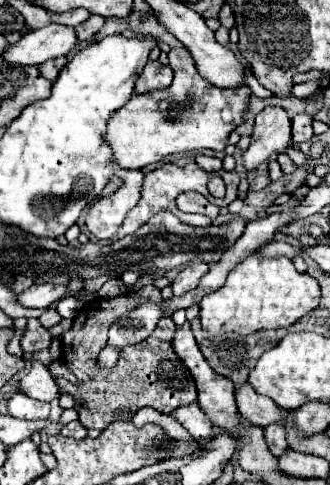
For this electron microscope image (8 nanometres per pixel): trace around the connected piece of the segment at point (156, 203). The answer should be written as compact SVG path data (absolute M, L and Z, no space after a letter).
M193 162L193 164L187 164L187 166L183 166L183 168L179 168L179 166L175 166L175 164L163 164L161 168L147 172L147 174L145 174L145 180L143 180L143 186L141 186L141 198L139 198L137 206L127 214L123 226L121 226L119 232L117 232L117 238L123 238L123 236L127 236L127 234L133 234L137 228L141 228L151 216L155 216L155 214L161 212L161 210L173 212L179 220L183 220L183 224L189 224L189 226L203 226L203 228L209 226L211 220L209 220L207 216L197 216L197 214L185 214L185 212L181 212L181 210L177 208L177 204L175 204L175 198L177 198L181 192L195 190L195 192L203 194L203 196L205 196L209 202L213 202L215 206L227 206L229 202L233 202L233 200L237 198L237 192L239 192L239 190L237 190L237 188L239 188L239 174L237 174L235 170L231 170L231 172L219 170L217 174L219 174L219 176L225 180L225 184L227 184L227 194L225 194L225 198L221 198L221 200L219 200L219 198L213 198L213 196L209 194L209 190L207 190L209 172L201 170L195 162Z

